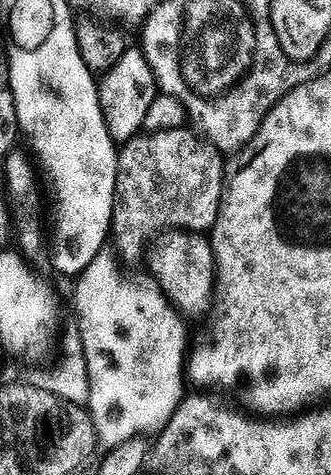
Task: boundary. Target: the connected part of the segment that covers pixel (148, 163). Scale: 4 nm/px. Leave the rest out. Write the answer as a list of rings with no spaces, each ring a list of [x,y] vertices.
[[[190,129],[155,134],[150,141],[131,141],[118,152],[118,192],[112,228],[114,247],[120,243],[130,243],[134,223],[142,223],[142,227],[162,227],[162,223],[166,223],[178,233],[210,233],[206,231],[219,226],[224,188],[228,183],[227,176],[222,176],[223,156]]]

